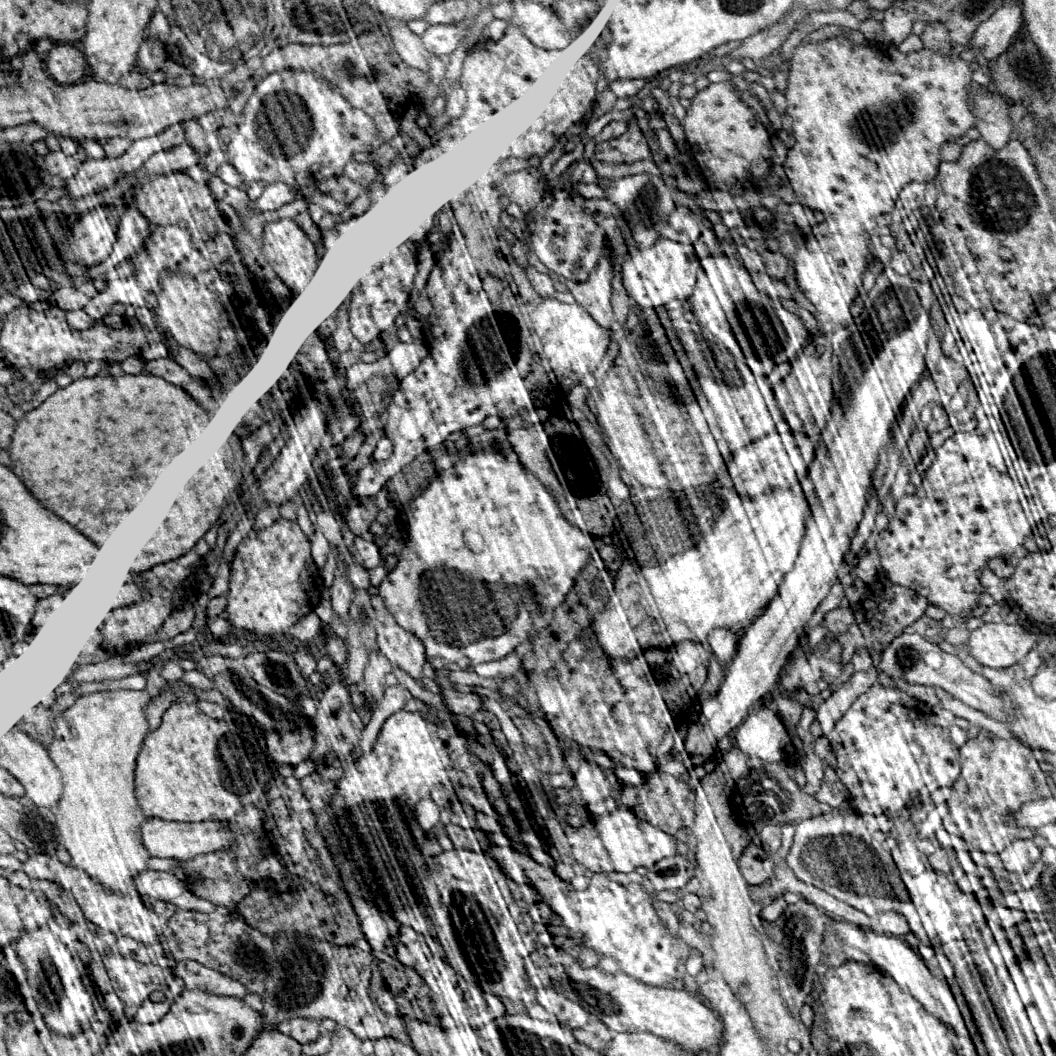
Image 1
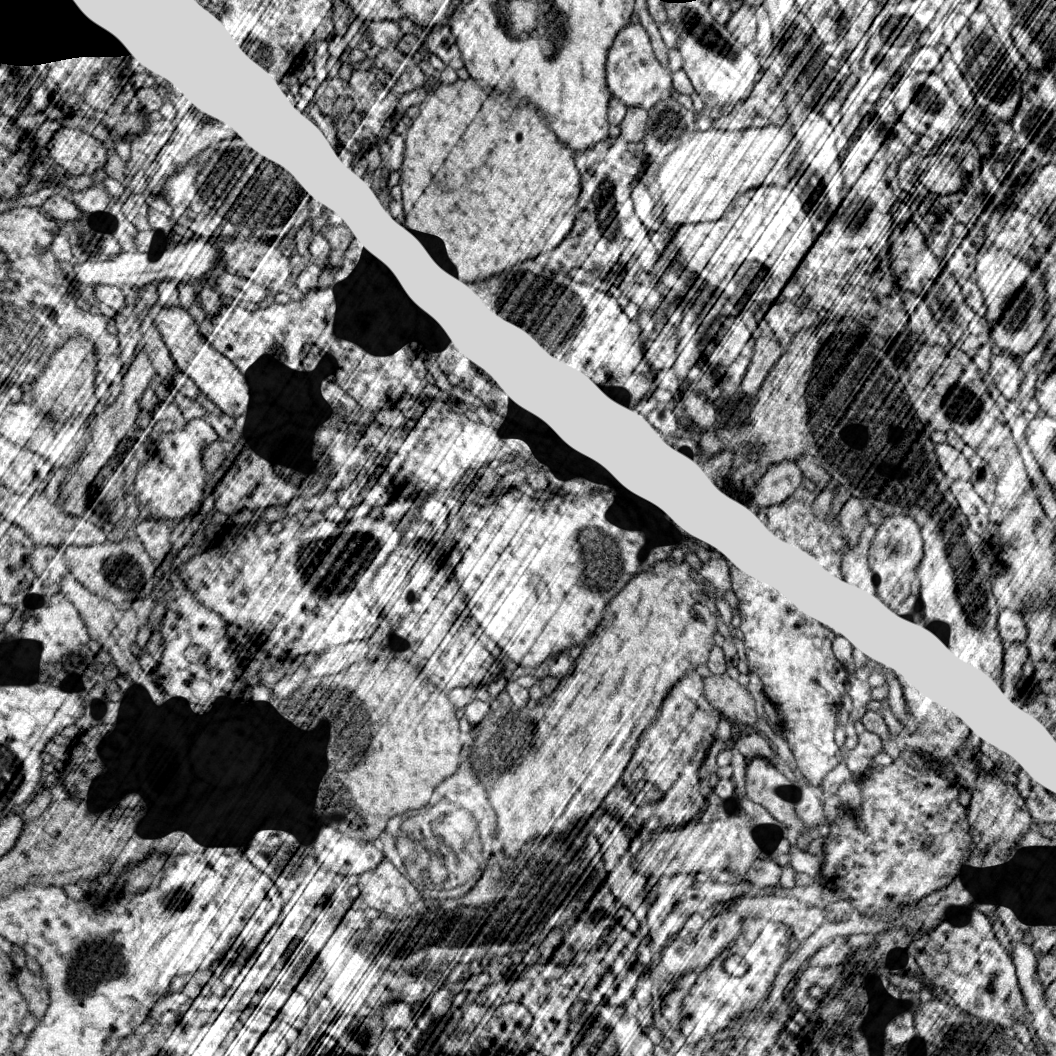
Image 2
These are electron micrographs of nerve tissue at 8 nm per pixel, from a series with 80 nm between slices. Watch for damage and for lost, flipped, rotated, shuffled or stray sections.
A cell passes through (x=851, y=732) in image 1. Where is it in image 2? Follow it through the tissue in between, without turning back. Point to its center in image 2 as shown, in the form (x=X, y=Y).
(x=715, y=999)

